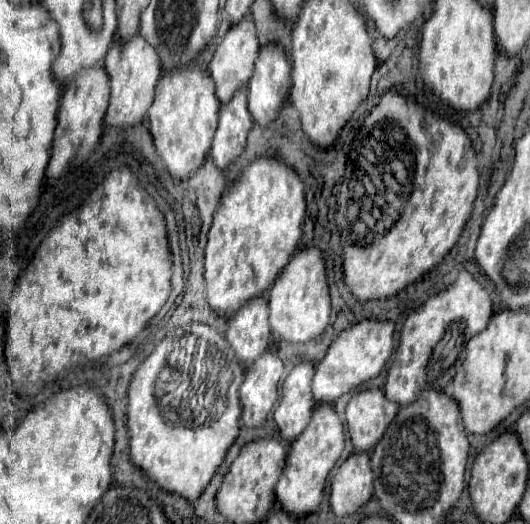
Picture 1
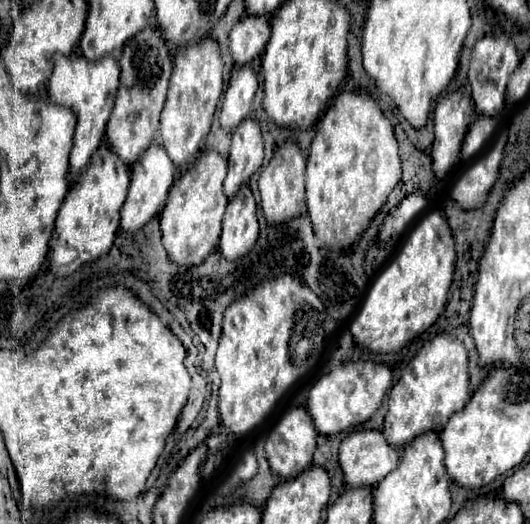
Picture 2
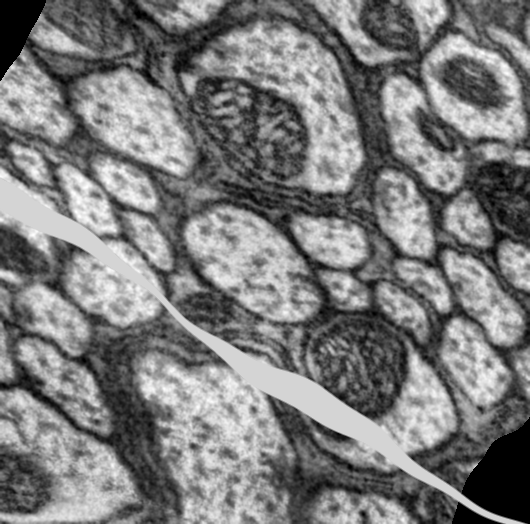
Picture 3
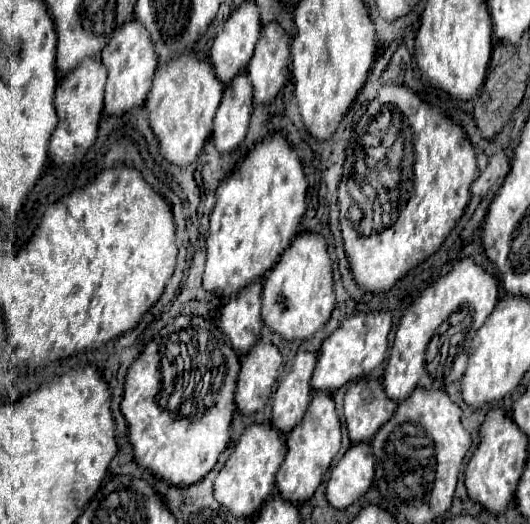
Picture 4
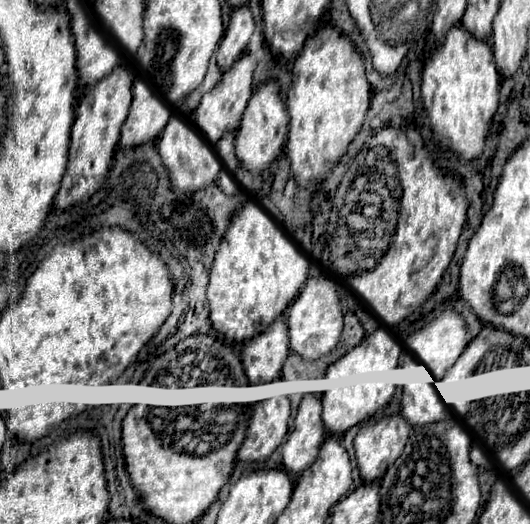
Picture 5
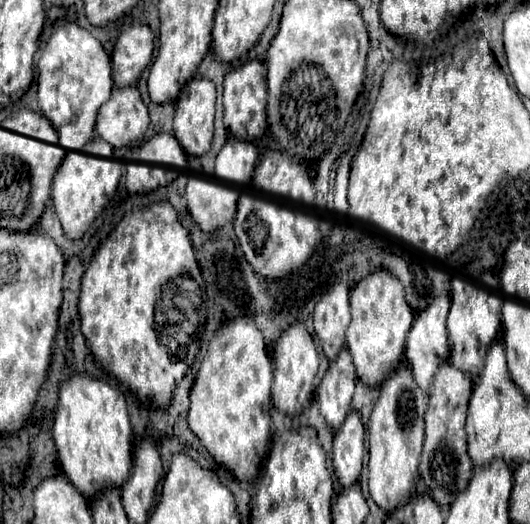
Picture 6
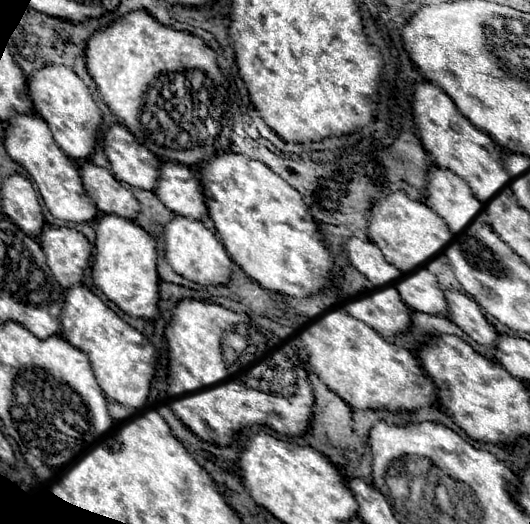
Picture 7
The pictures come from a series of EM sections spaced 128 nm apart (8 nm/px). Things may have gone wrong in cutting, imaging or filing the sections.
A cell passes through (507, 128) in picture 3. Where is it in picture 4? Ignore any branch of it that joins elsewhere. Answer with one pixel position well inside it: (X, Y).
(505, 348)

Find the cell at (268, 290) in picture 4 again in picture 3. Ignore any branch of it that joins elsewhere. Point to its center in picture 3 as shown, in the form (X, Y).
(333, 242)

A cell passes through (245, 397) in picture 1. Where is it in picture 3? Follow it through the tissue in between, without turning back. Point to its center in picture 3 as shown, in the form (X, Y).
(401, 309)

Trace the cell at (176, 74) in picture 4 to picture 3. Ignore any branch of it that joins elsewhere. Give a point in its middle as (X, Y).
(109, 284)

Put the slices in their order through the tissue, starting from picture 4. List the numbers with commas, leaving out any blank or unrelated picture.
4, 1, 3, 5, 7, 6, 2

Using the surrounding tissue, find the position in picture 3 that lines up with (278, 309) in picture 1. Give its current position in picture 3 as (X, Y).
(319, 260)

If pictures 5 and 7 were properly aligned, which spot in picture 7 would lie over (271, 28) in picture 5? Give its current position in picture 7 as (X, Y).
(473, 363)

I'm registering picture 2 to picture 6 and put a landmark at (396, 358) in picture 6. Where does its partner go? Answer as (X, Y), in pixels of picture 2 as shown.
(181, 161)

